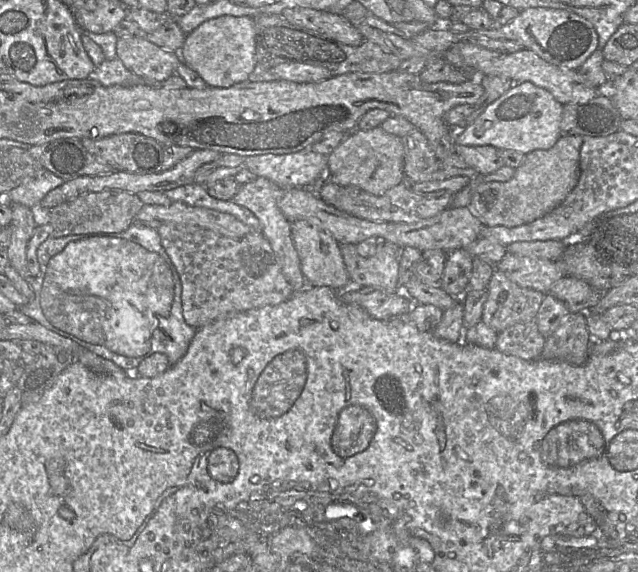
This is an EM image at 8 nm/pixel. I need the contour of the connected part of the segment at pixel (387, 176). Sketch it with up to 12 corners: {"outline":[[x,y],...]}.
{"outline":[[354,130],[327,155],[327,179],[372,195],[404,181],[399,136]]}

